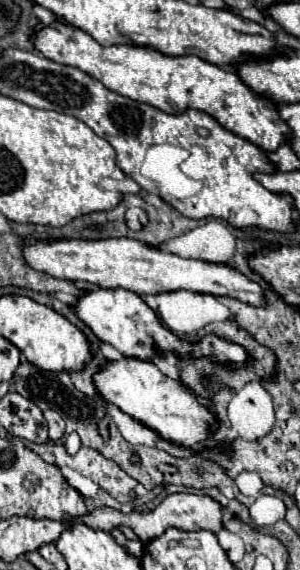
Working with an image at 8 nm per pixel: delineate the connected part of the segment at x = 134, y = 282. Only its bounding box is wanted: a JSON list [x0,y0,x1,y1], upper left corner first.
[25,238,267,306]

